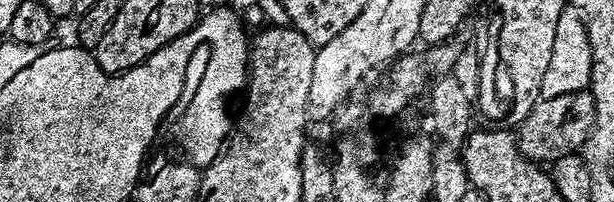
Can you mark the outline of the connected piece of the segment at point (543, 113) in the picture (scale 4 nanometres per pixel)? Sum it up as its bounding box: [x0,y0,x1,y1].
[515,91,595,165]

